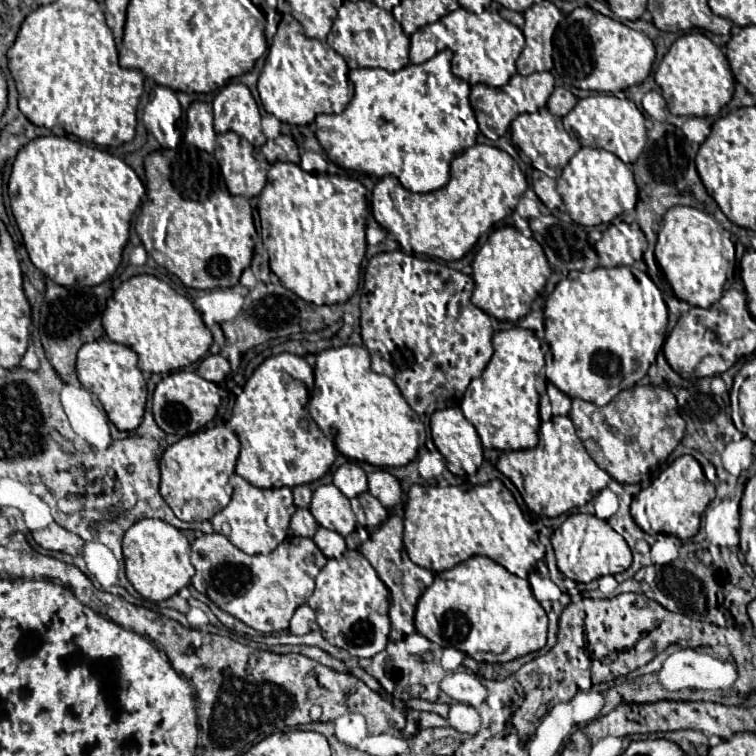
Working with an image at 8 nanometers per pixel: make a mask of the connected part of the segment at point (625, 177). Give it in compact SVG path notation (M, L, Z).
M581 147L581 151L571 157L557 181L557 191L571 219L579 225L609 223L617 215L631 211L638 201L638 188L629 167L617 155L591 147Z

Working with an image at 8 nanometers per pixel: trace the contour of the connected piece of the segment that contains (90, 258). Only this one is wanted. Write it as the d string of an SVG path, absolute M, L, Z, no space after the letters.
M49 135L49 137L37 137L37 139L31 139L27 145L23 145L13 161L13 171L11 171L11 177L9 177L9 201L11 201L11 211L13 211L13 217L17 221L17 227L23 235L23 241L25 241L25 247L27 247L27 253L33 261L33 265L43 271L51 281L63 285L63 287L73 287L73 285L81 285L81 287L91 287L91 285L99 285L103 283L105 279L109 279L117 265L121 263L121 253L123 253L123 247L129 239L129 225L131 225L131 217L133 213L137 211L137 207L141 205L141 199L145 195L145 187L141 183L141 179L137 177L137 173L119 157L99 149L99 147L91 147L87 143L81 143L81 141L75 141L75 139L69 139L69 137L55 137L55 135Z

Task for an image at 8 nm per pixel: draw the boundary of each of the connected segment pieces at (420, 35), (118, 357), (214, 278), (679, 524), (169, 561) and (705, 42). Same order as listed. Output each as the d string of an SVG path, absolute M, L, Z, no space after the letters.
M459 7L450 12L433 25L421 27L410 36L410 63L425 63L435 53L449 49L453 53L452 71L469 85L489 85L489 87L503 87L509 79L517 73L515 61L525 47L525 37L519 27L505 21L495 11L483 11L481 15L469 13L467 9Z
M109 339L85 343L77 353L77 378L85 389L89 389L101 401L109 421L119 431L133 431L141 425L145 413L145 379L137 367L137 355L125 345Z
M183 145L179 149L159 149L144 158L147 200L137 215L135 229L143 241L147 253L165 267L169 273L177 275L187 287L193 289L231 289L239 283L245 267L251 265L255 241L258 238L251 205L243 196L231 195L223 183L219 165L213 155L199 151L193 145Z
M681 455L667 465L667 469L641 493L630 505L630 512L641 529L650 535L675 535L689 539L699 531L699 521L705 507L715 499L715 487L707 481L701 465L691 455Z
M139 519L127 529L123 539L127 579L135 591L149 601L165 601L191 583L195 569L189 561L189 553L191 545L187 537L161 519Z
M699 31L681 35L655 71L655 83L661 87L667 107L673 115L713 117L717 115L735 93L735 79L723 51Z

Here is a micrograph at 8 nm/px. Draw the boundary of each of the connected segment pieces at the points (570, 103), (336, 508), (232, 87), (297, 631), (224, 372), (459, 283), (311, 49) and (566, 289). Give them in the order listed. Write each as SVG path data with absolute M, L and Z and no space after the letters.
M557 87L557 89L553 91L553 95L549 97L549 101L547 101L547 109L549 109L553 115L563 117L563 115L567 115L567 113L575 107L575 103L577 103L577 97L575 97L573 93L569 93L569 91L563 89L563 87Z
M333 483L321 485L313 491L313 501L309 511L321 527L337 531L343 537L349 535L357 525L349 499Z
M229 83L217 93L213 99L213 115L217 133L235 131L253 147L261 147L267 141L261 129L259 107L243 83Z
M301 605L301 607L293 613L289 631L291 631L293 635L307 635L309 631L315 631L315 629L319 629L319 627L317 627L317 621L315 621L315 611L313 611L309 605Z
M209 355L205 357L201 363L199 363L199 375L207 381L213 381L213 383L221 383L224 381L231 372L229 361L221 355Z
M387 251L369 259L361 291L361 337L371 355L371 369L387 375L401 389L409 407L417 415L431 415L437 409L459 407L471 379L483 373L493 355L493 327L487 313L471 303L475 283L433 259L421 259L403 251Z
M282 17L257 83L263 109L289 125L309 125L321 113L341 113L353 97L345 59L327 43L309 39L297 19Z
M595 267L589 273L573 271L557 283L555 291L545 303L545 341L553 353L553 371L549 381L565 395L591 401L595 405L607 405L619 391L633 387L647 375L647 369L655 363L655 357L667 337L667 305L645 303L641 285L629 267Z

